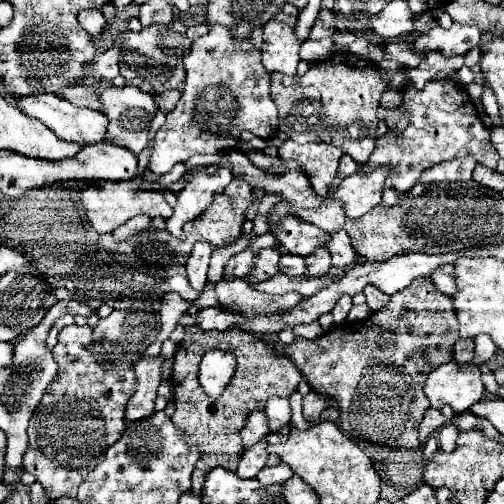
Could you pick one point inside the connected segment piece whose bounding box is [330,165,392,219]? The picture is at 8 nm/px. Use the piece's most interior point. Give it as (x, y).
(360, 192)

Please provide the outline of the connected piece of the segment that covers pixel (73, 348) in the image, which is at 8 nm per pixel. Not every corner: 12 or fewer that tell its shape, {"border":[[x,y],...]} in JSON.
{"border":[[68,325],[24,469],[76,497],[126,427],[132,367]]}

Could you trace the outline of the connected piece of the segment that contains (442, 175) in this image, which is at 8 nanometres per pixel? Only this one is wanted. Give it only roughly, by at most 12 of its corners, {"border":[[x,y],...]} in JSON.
{"border":[[456,157],[422,173],[422,183],[470,181],[472,157]]}

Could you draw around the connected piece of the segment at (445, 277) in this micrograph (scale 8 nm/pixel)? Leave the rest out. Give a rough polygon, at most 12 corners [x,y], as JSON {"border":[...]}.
{"border":[[448,267],[434,271],[432,281],[444,295],[458,291]]}

